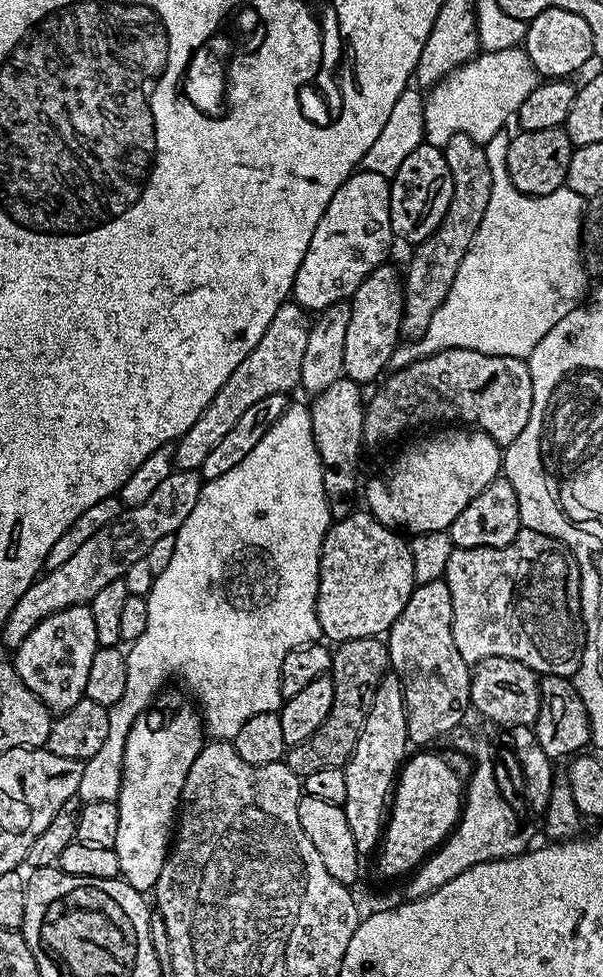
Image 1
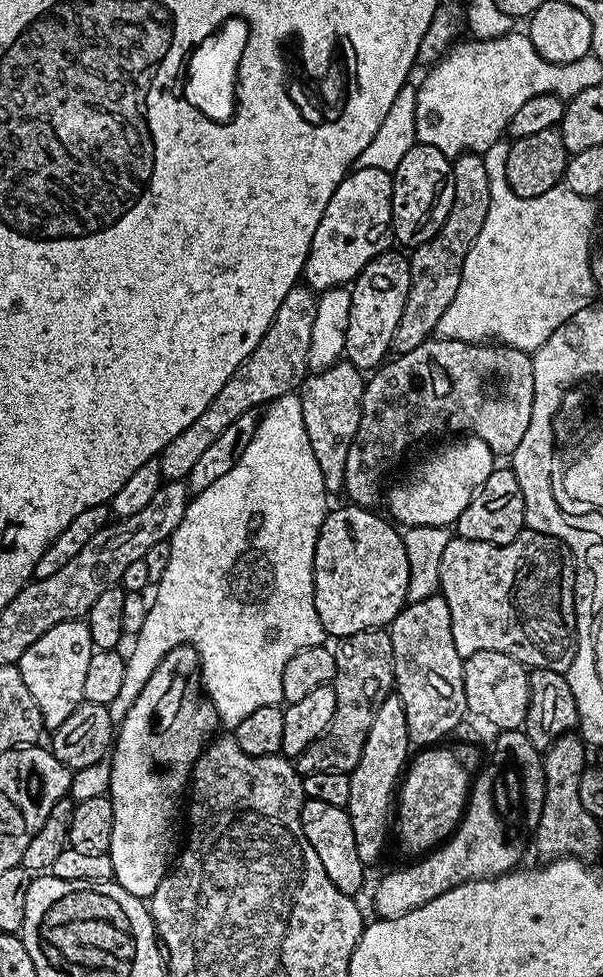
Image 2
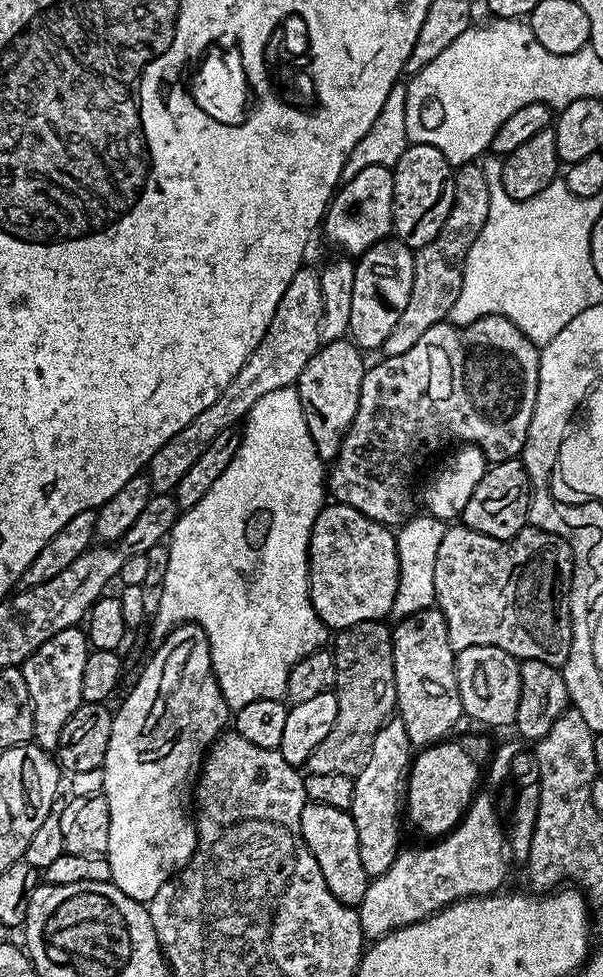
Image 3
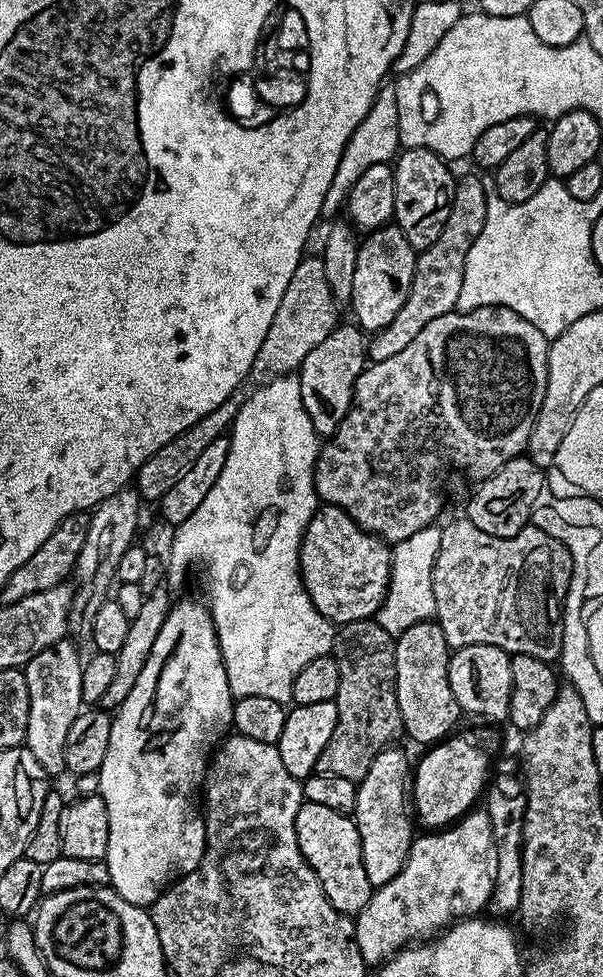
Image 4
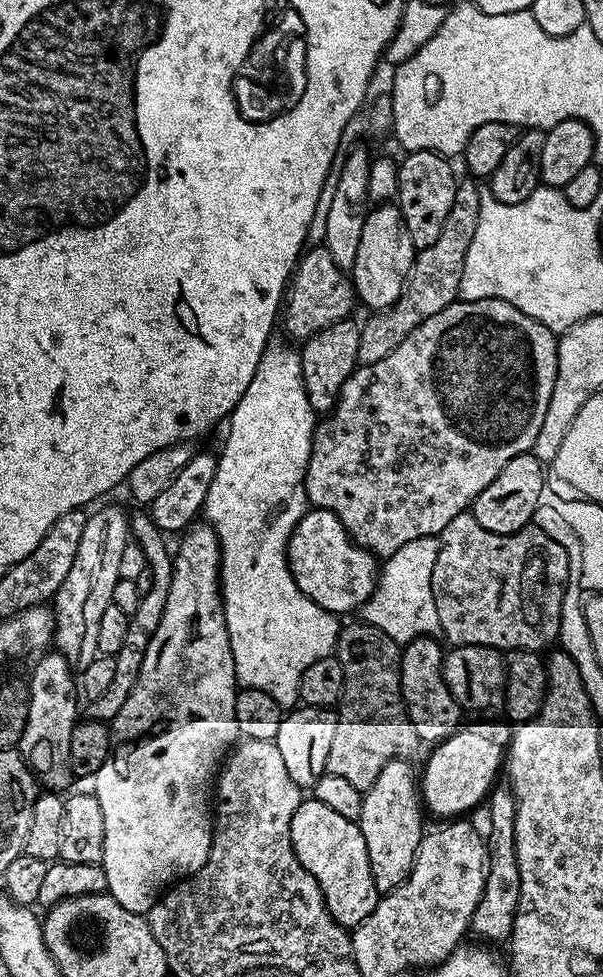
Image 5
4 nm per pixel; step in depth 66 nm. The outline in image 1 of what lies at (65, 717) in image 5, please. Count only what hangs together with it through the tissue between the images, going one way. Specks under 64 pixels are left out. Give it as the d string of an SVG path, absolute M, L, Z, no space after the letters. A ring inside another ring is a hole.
M86 604L70 606L42 618L42 622L26 634L24 641L14 650L16 673L49 712L69 712L79 700L85 699L86 678L90 675L90 662L97 647L94 614L90 614Z

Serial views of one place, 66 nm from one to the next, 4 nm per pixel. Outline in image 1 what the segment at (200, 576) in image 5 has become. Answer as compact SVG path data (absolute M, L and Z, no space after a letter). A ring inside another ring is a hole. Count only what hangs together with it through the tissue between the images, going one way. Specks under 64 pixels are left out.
M180 704L173 712L141 712L126 738L124 773L120 779L120 795L115 799L118 806L115 849L120 876L142 894L155 889L162 866L168 860L186 774L190 774L194 758L198 758L206 743L202 717L189 704Z

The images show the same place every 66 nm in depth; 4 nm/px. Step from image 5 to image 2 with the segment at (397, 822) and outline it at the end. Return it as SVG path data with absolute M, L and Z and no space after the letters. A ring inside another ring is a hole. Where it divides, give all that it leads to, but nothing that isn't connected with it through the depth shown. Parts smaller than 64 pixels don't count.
M393 694L376 705L370 734L366 734L366 746L362 746L362 758L350 774L350 802L346 811L350 826L354 826L354 846L358 846L358 858L365 866L378 863L384 852L384 843L388 840L388 815L391 812L393 815L394 797L410 760L408 748L406 710L399 696Z

